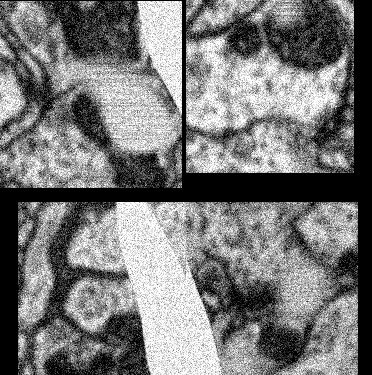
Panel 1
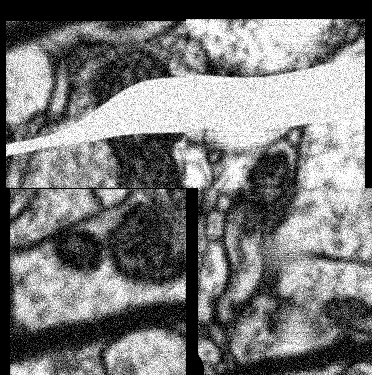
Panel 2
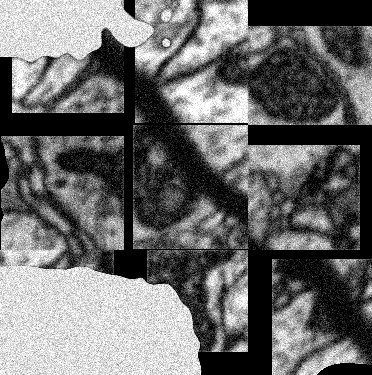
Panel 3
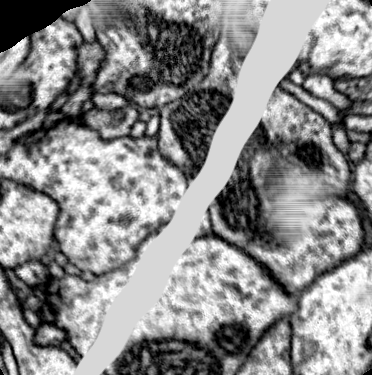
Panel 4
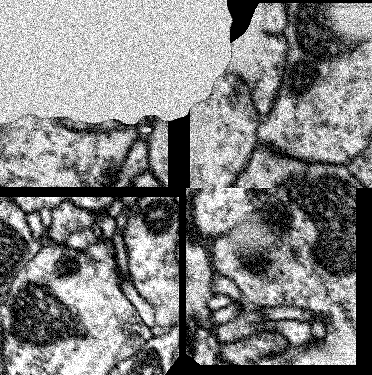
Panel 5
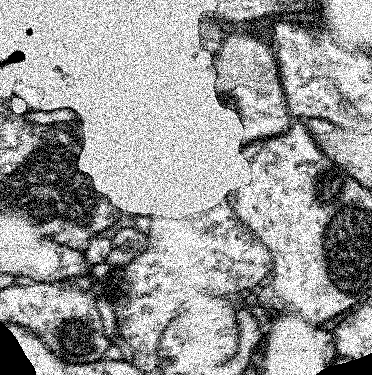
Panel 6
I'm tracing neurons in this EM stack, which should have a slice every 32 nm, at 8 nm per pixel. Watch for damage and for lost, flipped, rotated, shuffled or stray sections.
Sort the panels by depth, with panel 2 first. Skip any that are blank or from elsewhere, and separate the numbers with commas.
2, 6, 3, 1, 4, 5

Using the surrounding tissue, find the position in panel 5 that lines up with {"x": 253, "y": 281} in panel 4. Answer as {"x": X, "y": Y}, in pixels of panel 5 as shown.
{"x": 300, "y": 136}

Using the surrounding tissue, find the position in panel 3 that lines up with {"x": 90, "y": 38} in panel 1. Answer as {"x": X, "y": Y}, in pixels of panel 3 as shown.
{"x": 153, "y": 195}

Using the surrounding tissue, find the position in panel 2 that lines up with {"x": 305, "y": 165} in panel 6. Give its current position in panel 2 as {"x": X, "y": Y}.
{"x": 42, "y": 268}

